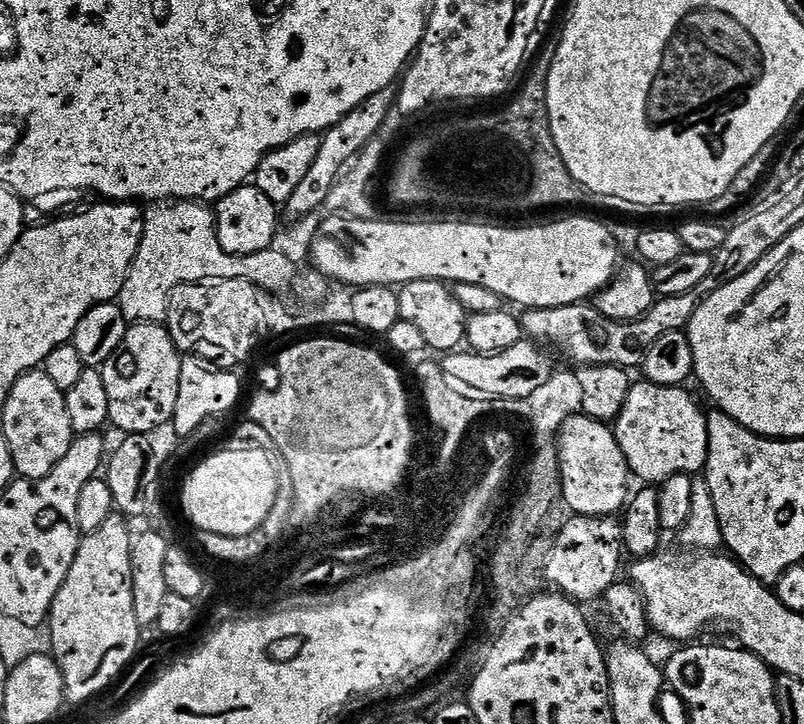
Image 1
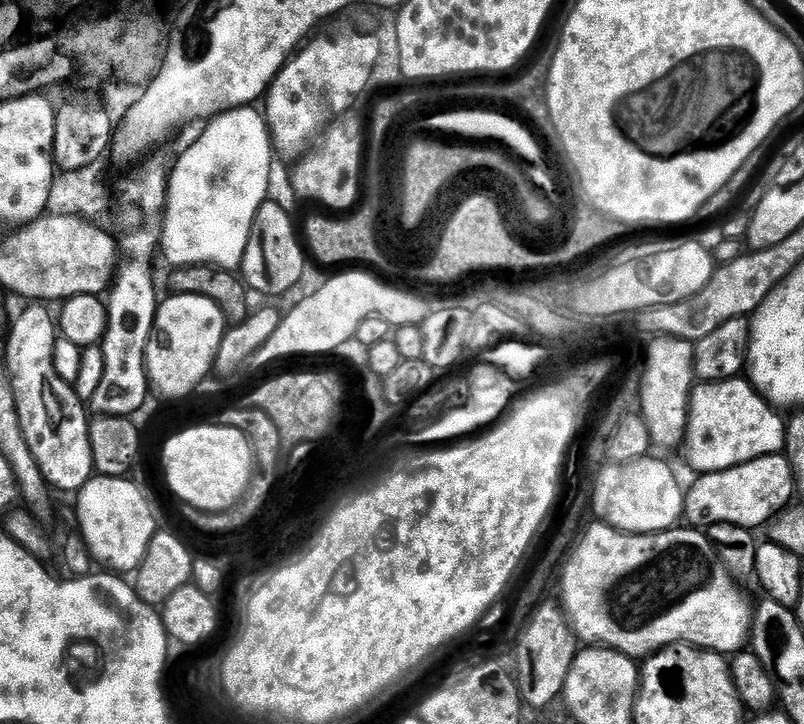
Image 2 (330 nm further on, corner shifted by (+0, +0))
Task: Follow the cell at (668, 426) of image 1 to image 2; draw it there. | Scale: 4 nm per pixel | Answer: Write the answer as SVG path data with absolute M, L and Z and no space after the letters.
M744 378L697 385L689 404L688 430L684 443L684 450L688 452L688 460L695 473L721 472L727 468L736 468L739 464L749 464L763 456L783 453L786 448L786 420L771 406Z

